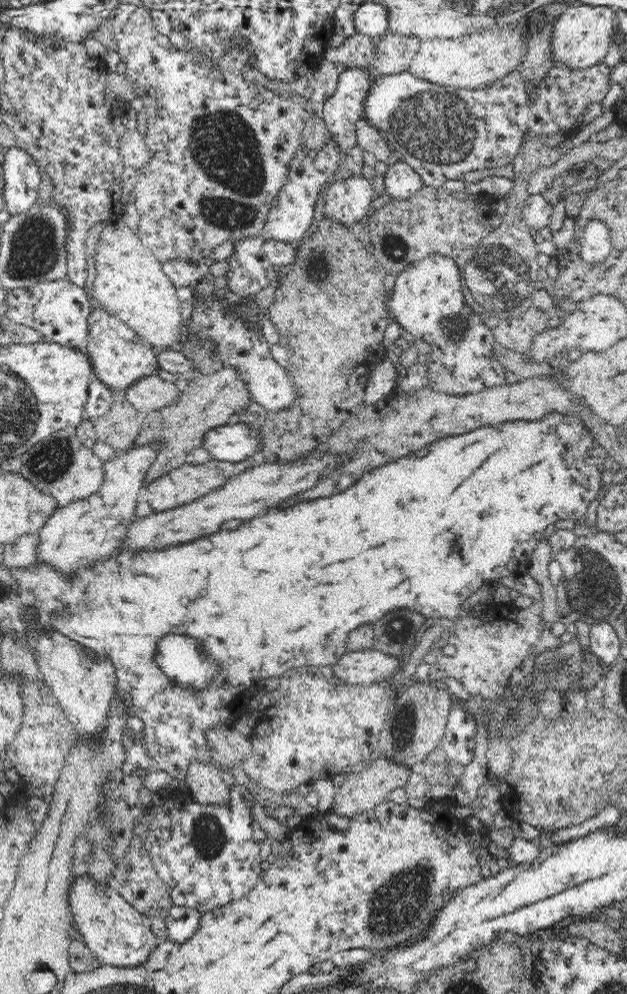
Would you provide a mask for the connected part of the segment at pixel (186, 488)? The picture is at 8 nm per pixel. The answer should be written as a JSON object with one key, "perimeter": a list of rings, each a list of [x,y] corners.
{"perimeter":[[[250,457],[237,463],[218,459],[213,459],[210,462],[200,465],[192,465],[185,462],[182,466],[172,469],[171,472],[165,473],[158,479],[147,483],[148,502],[150,502],[152,510],[156,510],[156,513],[184,506],[185,504],[195,501],[198,497],[202,498],[202,496],[206,496],[210,490],[224,486],[226,481],[244,472],[248,466],[254,466],[257,461],[260,461],[260,459]]]}

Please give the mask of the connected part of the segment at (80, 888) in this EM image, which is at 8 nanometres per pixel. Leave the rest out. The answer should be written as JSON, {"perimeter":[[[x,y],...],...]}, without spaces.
{"perimeter":[[[77,872],[68,891],[68,900],[75,935],[85,941],[101,965],[138,967],[148,962],[158,938],[144,922],[142,913],[126,902],[116,887],[94,883],[86,874]]]}

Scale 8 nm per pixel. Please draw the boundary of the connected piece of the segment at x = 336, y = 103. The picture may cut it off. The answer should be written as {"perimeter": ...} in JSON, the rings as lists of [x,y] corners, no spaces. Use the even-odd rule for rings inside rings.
{"perimeter":[[[342,67],[338,77],[337,87],[327,102],[319,106],[323,115],[323,121],[329,130],[331,138],[339,144],[340,150],[347,151],[357,145],[356,122],[362,117],[362,102],[366,100],[370,90],[371,69]]]}

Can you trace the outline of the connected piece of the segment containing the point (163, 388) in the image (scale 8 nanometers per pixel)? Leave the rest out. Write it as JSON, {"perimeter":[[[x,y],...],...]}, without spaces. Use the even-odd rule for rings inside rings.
{"perimeter":[[[150,375],[134,380],[120,394],[123,394],[139,412],[147,414],[174,404],[181,391],[182,389],[174,383],[160,379],[156,375]]]}

